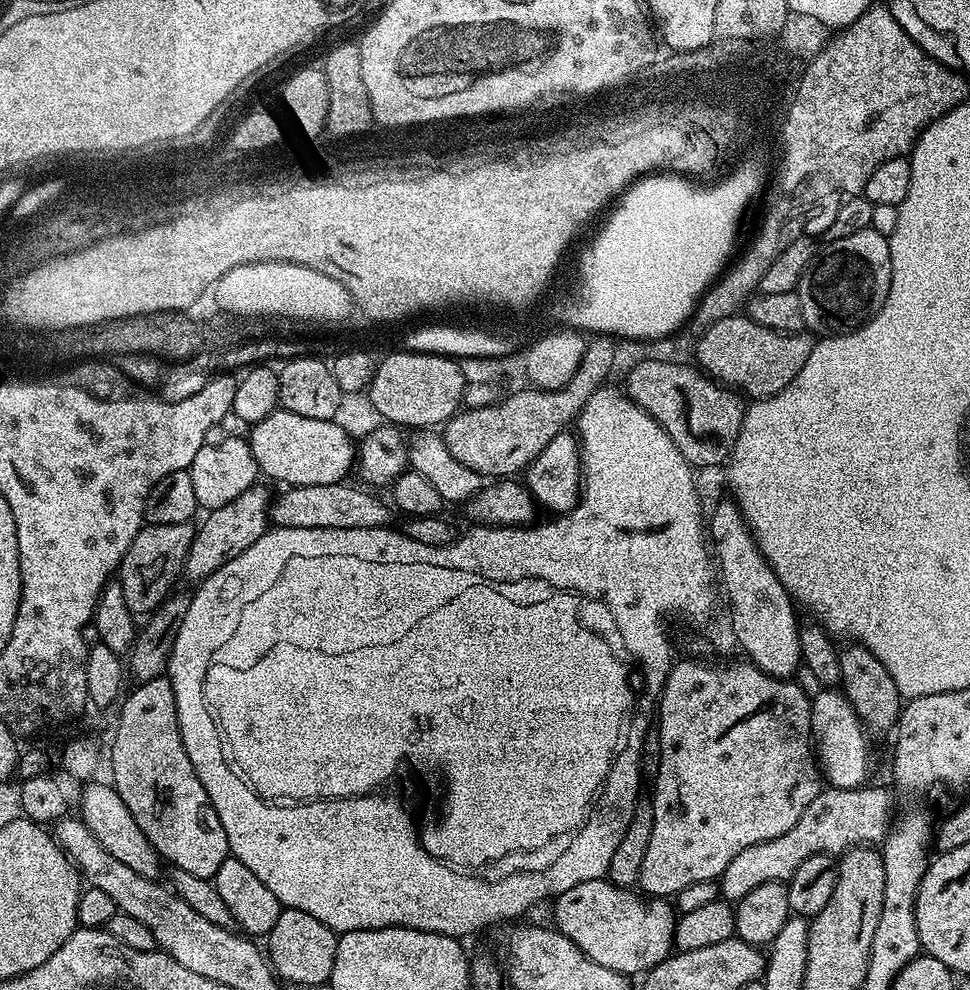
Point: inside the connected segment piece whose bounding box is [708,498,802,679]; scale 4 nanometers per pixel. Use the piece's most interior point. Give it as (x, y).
(762, 613)

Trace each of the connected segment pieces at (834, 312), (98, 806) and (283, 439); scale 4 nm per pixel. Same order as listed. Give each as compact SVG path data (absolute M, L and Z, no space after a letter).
M872 227L858 230L858 234L846 234L846 238L825 245L824 253L821 256L819 253L804 271L798 289L804 328L820 338L843 336L846 330L871 320L886 302L886 294L890 294L892 277L888 237Z
M88 782L83 785L84 793L80 796L79 819L84 821L90 834L94 834L94 838L98 838L102 850L114 854L114 858L118 858L118 862L124 863L125 866L130 866L130 870L134 870L134 874L142 874L146 878L156 880L159 877L162 858L154 850L154 846L146 838L146 834L142 834L138 822L134 822L130 810L126 810L126 802L122 802L122 798L111 783L96 783Z
M277 410L262 422L251 425L250 434L246 439L250 450L254 454L254 462L260 467L261 473L272 480L277 480L280 486L330 486L339 484L349 479L348 471L353 471L358 460L358 448L353 438L347 432L335 424L333 420L323 420L322 418L302 418L302 414L294 414Z

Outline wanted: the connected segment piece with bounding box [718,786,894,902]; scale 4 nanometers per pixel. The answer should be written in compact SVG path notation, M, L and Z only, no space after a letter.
M825 787L818 798L814 798L814 802L802 810L802 818L798 818L798 822L794 822L786 834L758 842L758 846L746 846L742 854L734 857L734 862L730 862L730 866L726 866L726 870L718 877L719 895L729 902L735 902L746 898L750 890L757 889L765 882L783 884L791 880L806 858L843 854L849 848L883 845L894 824L892 796L884 788L868 787Z

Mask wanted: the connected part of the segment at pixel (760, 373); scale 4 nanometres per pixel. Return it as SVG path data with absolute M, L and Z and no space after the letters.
M737 314L730 318L722 318L722 322L714 322L714 326L710 326L700 335L700 339L694 344L697 360L695 363L713 380L737 393L752 400L765 400L782 390L786 390L786 386L790 386L790 382L794 382L794 378L798 378L798 370L802 370L806 358L810 358L810 350L814 343L811 335L808 335L809 337L804 335L808 334L775 332L758 322L754 322L746 314Z

